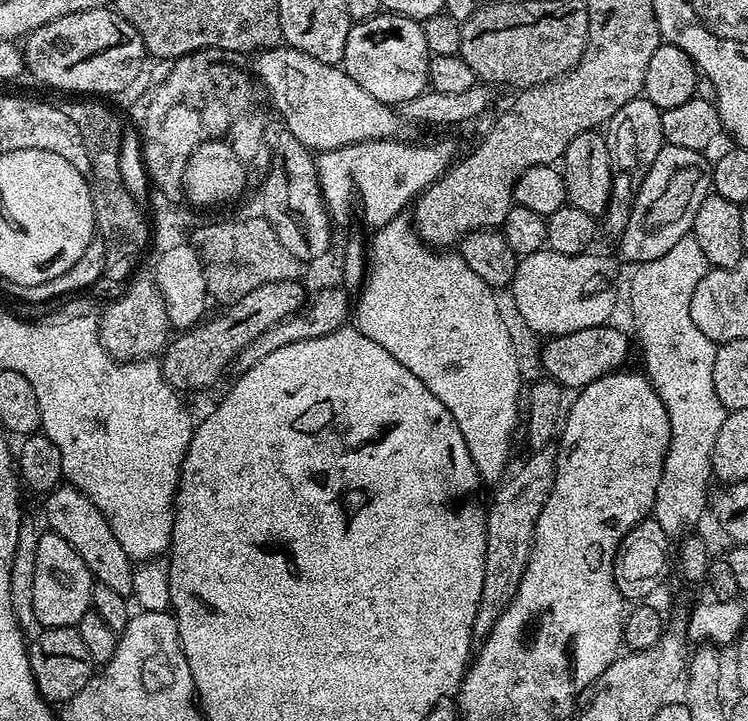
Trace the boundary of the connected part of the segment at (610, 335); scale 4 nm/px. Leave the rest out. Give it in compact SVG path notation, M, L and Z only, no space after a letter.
M611 323L590 326L565 336L554 336L543 341L540 364L551 379L557 380L566 390L579 390L606 374L623 369L628 360L628 336Z

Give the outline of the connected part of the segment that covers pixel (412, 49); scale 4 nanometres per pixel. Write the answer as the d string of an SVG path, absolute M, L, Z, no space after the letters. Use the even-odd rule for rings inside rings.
M381 14L353 23L346 38L342 67L366 94L374 94L374 98L383 104L399 106L418 98L429 87L429 59L421 21Z

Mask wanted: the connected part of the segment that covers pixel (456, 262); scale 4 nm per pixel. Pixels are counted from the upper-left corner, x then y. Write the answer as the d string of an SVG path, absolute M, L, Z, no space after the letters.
M401 214L395 216L389 224L384 224L381 228L375 229L376 236L370 240L370 271L366 276L366 283L359 293L360 301L354 304L354 327L361 336L371 338L373 342L378 342L378 346L382 346L382 350L387 350L393 358L398 358L398 362L402 362L402 366L406 366L406 370L410 370L410 374L417 376L424 385L430 389L430 394L434 394L434 398L438 398L438 402L442 402L442 406L446 406L446 410L450 410L450 414L454 414L454 422L458 422L458 430L462 430L462 438L466 438L466 446L470 450L470 458L474 458L474 466L478 470L481 481L485 485L495 485L497 482L505 479L508 468L508 455L512 452L512 431L516 428L516 415L522 412L522 388L520 392L520 360L516 357L516 344L512 341L512 332L508 329L508 324L504 321L504 316L500 313L500 304L496 301L497 293L486 282L482 282L482 278L478 278L478 274L474 274L474 270L470 270L470 266L466 266L466 262L452 250L437 250L430 244L424 243L417 234L413 221L407 220L407 215Z

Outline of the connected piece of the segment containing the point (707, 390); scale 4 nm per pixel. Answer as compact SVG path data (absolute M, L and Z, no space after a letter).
M637 264L631 270L628 300L636 315L636 336L644 350L642 366L670 418L670 446L666 450L662 478L658 482L654 518L666 533L683 533L687 524L694 523L706 512L706 501L710 496L708 483L714 480L714 444L722 422L729 414L729 409L718 402L718 394L714 390L714 358L718 345L706 338L706 334L694 326L694 318L690 318L694 285L658 288L658 284L650 280L652 270L646 270L645 264Z

